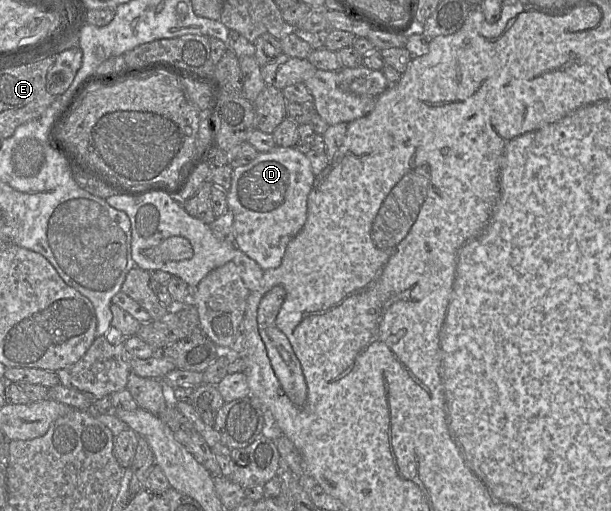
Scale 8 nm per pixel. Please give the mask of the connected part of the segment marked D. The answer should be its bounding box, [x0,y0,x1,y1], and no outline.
[227,146,315,270]

